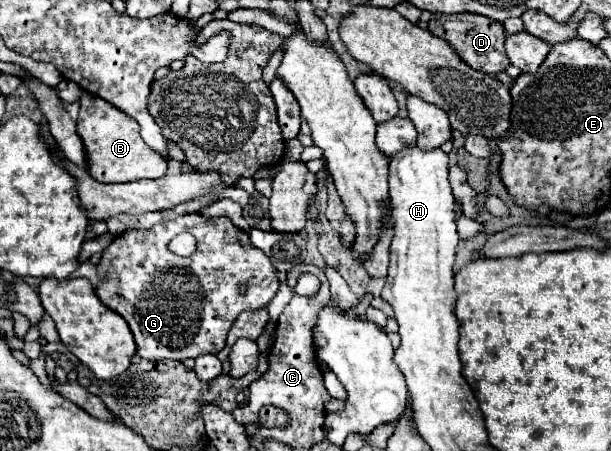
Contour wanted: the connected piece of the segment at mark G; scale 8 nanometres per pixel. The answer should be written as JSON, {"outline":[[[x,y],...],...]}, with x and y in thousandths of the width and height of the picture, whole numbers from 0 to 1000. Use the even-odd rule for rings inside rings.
{"outline":[[[331,475],[268,488],[245,510],[203,510],[183,532],[160,581],[160,612],[167,616],[170,608],[177,608],[180,621],[157,630],[160,661],[209,714],[226,767],[226,789],[242,798],[301,798],[331,785],[357,785],[370,767],[370,745],[386,701],[399,687],[432,683],[458,634],[452,594],[445,594],[445,581],[432,559],[412,545],[406,514],[386,506],[373,483],[344,488]],[[295,514],[311,514],[324,532],[321,559],[308,572],[275,554],[278,532]],[[396,634],[403,634],[399,652],[393,647]]]}

